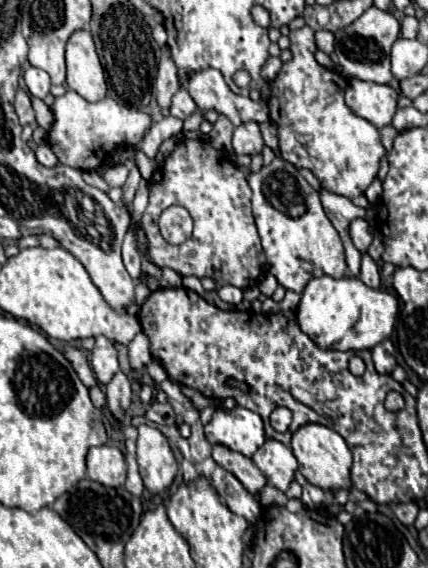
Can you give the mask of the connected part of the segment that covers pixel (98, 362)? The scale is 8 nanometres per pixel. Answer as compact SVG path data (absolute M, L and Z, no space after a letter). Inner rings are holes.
M99 336L95 342L95 348L91 352L91 366L99 384L109 384L109 380L119 372L117 350L105 336Z

